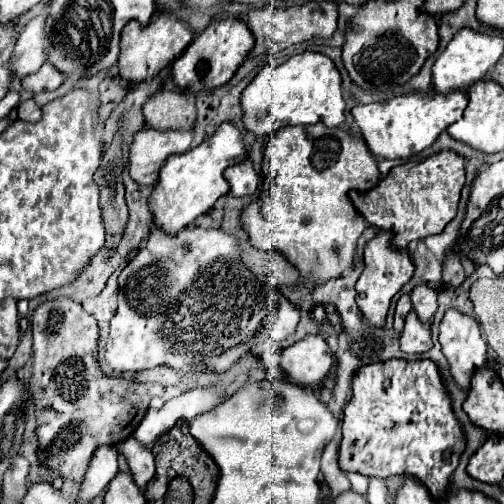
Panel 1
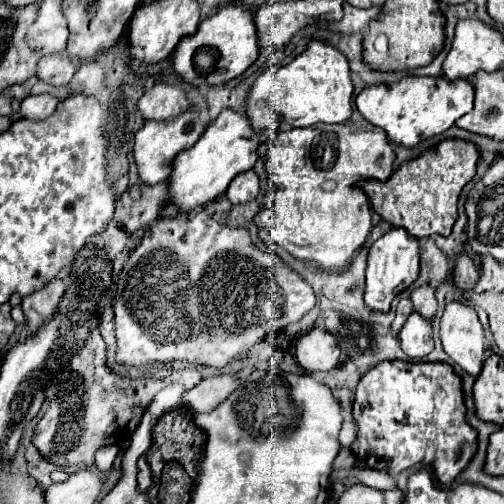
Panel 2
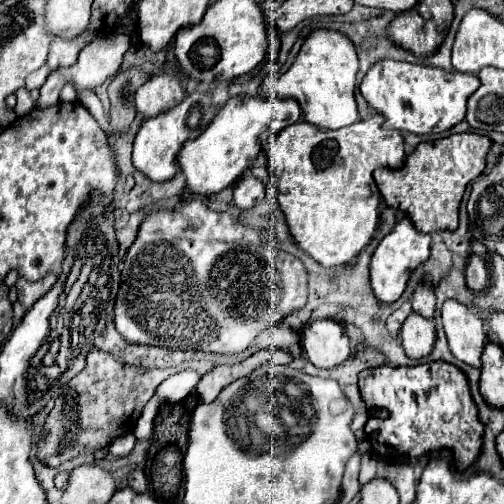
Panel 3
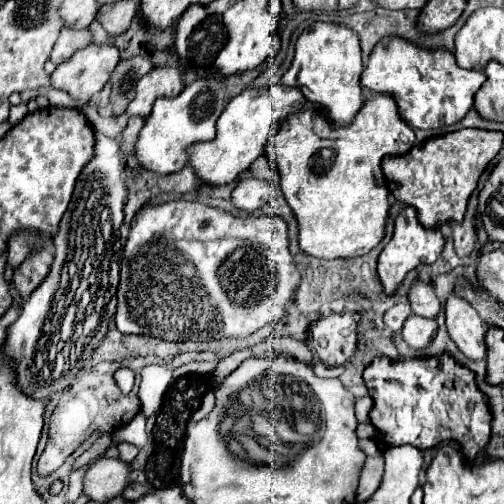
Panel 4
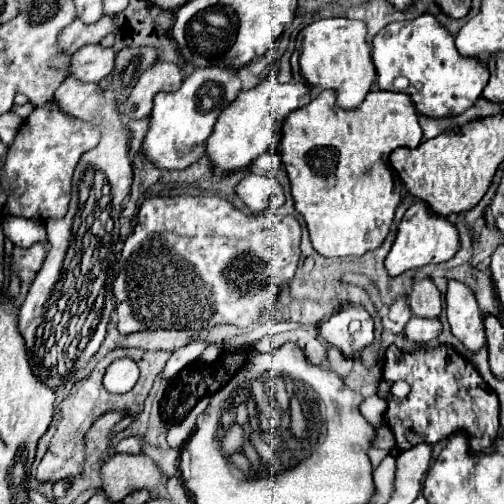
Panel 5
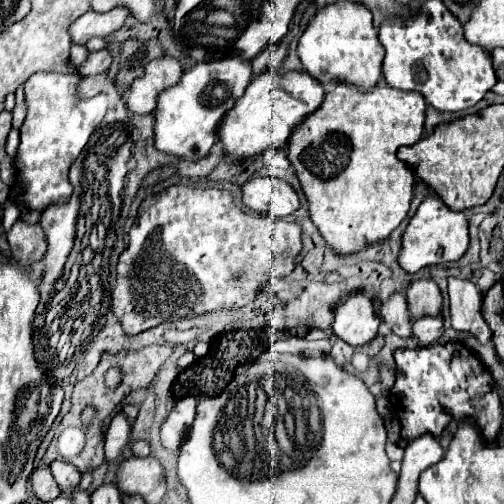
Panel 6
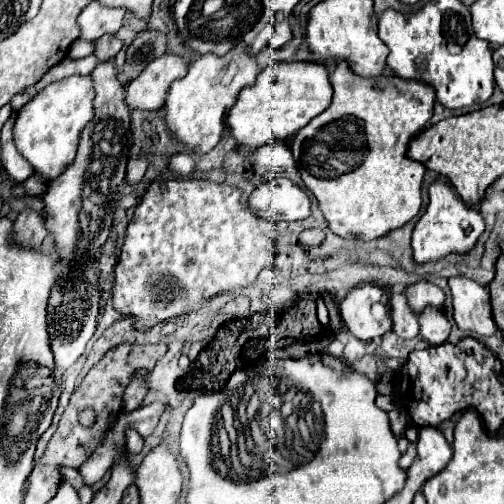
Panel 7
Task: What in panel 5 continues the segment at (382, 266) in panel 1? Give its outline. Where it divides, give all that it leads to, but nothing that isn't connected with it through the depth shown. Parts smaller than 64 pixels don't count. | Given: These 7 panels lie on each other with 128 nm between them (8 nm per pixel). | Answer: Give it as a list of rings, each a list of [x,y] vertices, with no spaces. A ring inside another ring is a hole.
[[[418,200],[406,210],[406,214],[398,226],[398,236],[386,258],[386,270],[390,276],[398,276],[406,270],[414,270],[414,268],[426,266],[430,262],[446,262],[450,258],[454,258],[458,250],[460,250],[458,228],[448,218],[434,214],[426,202]]]

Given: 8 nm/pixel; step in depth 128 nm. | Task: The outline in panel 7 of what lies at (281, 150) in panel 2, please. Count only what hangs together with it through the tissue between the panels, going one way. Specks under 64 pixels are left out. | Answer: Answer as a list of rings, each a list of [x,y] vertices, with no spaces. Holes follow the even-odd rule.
[[[340,60],[336,64],[330,82],[334,88],[330,108],[326,108],[300,132],[294,134],[294,138],[290,140],[290,150],[306,188],[316,194],[330,230],[342,238],[374,240],[412,220],[422,206],[422,180],[426,168],[422,162],[408,158],[406,152],[408,142],[432,118],[436,92],[424,82],[406,80],[396,74],[380,78],[358,76],[350,70],[346,60]]]

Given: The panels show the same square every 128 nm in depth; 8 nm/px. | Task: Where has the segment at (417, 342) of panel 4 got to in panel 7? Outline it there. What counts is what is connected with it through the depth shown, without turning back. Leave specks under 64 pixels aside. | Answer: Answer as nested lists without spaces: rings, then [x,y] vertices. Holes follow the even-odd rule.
[[[424,308],[424,312],[418,316],[418,322],[420,322],[420,336],[430,342],[432,346],[438,346],[438,344],[444,344],[450,336],[450,330],[452,330],[452,324],[448,322],[446,314],[438,308]]]

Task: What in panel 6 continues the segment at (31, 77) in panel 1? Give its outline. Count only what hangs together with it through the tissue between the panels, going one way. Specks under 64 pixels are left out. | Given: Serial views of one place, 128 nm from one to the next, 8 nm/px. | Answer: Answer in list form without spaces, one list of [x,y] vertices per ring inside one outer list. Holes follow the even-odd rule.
[[[112,8],[108,12],[88,10],[70,26],[72,42],[86,44],[90,38],[108,38],[110,34],[122,28],[126,16],[128,16],[126,8]]]

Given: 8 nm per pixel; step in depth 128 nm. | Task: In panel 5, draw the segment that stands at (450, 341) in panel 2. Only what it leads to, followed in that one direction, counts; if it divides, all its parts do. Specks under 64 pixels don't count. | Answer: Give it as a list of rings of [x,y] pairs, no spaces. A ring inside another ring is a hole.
[[[448,282],[446,292],[446,306],[448,306],[448,322],[452,328],[452,334],[472,352],[478,352],[486,344],[484,334],[484,314],[478,308],[474,292],[458,282]]]

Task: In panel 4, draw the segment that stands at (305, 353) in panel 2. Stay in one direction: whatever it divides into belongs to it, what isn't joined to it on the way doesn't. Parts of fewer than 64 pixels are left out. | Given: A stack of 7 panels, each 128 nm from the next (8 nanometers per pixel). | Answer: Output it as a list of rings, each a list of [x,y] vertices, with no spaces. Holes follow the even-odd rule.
[[[342,312],[342,314],[330,314],[326,318],[320,318],[312,328],[312,350],[316,356],[328,366],[342,366],[346,364],[356,346],[358,346],[358,328],[360,328],[360,312]]]

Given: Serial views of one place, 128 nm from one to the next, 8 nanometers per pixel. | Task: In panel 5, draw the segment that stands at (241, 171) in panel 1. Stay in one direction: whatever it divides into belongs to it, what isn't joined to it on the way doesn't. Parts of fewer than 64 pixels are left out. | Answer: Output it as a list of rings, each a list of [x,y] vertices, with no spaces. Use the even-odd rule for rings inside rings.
[[[248,174],[236,186],[236,194],[254,214],[260,214],[264,210],[276,210],[286,202],[282,186],[272,176]]]

